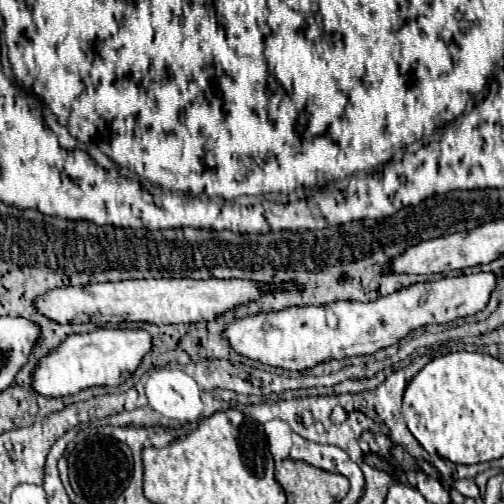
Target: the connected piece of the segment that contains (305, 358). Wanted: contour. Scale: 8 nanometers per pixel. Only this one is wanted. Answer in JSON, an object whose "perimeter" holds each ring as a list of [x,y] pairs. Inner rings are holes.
{"perimeter":[[[493,272],[447,276],[433,282],[413,284],[371,302],[333,302],[327,306],[285,308],[277,314],[247,316],[229,324],[225,336],[237,354],[269,366],[301,372],[325,360],[373,354],[397,344],[411,330],[429,324],[447,324],[455,318],[471,316],[487,306],[489,296],[495,290],[495,278]]]}

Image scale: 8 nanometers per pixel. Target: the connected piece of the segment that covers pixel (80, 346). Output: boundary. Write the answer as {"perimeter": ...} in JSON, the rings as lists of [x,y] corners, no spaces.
{"perimeter":[[[97,328],[89,334],[71,334],[61,346],[47,354],[33,372],[33,388],[43,396],[67,396],[89,386],[119,386],[131,378],[143,356],[151,350],[153,338],[145,330]]]}

